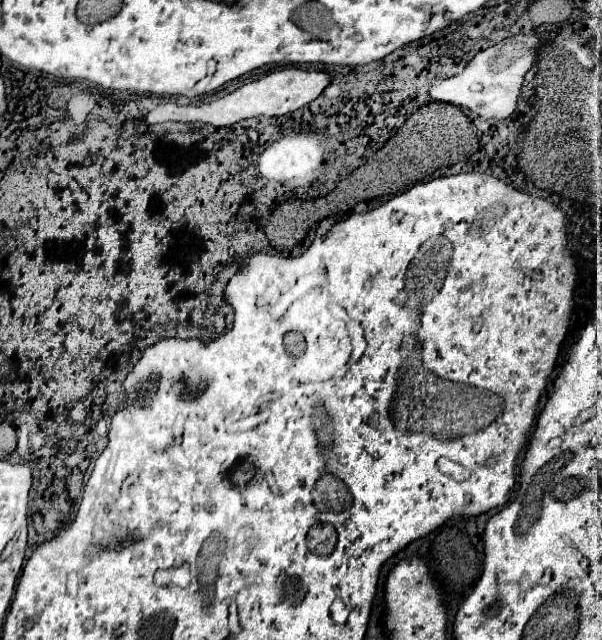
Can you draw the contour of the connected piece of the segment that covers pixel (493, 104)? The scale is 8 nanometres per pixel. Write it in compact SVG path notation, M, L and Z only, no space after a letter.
M520 33L520 35L508 37L480 51L478 55L474 55L462 73L436 81L430 87L430 97L434 101L448 101L452 105L458 105L460 109L468 109L482 119L496 119L496 121L508 119L518 105L518 97L520 97L526 71L536 63L538 47L544 41L548 43L548 39L552 39L552 35L548 33L546 37L534 35L534 33Z

